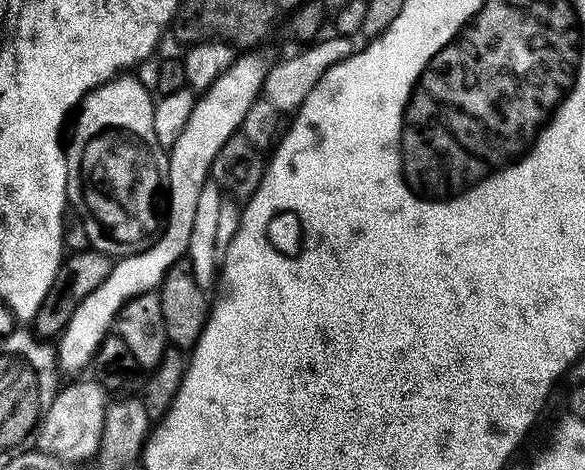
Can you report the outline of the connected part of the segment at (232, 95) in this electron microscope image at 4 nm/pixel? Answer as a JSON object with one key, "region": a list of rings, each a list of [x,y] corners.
{"region":[[[244,52],[235,57],[229,68],[207,87],[195,101],[188,123],[168,150],[167,215],[165,227],[188,230],[196,218],[197,199],[209,181],[211,164],[221,146],[242,127],[246,113],[263,91],[268,71],[267,61],[258,52]]]}

